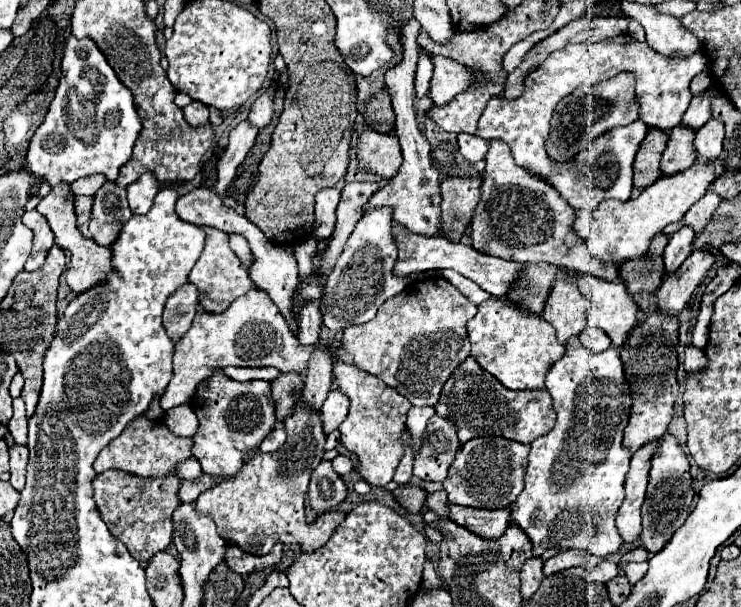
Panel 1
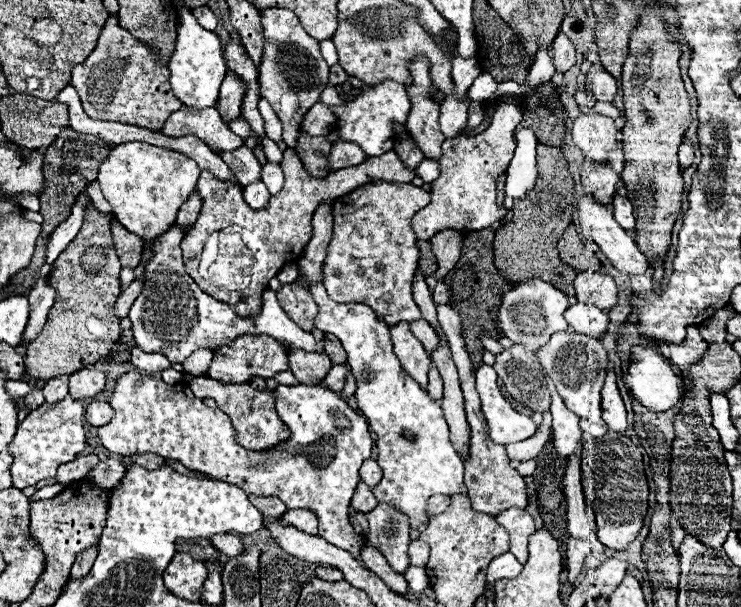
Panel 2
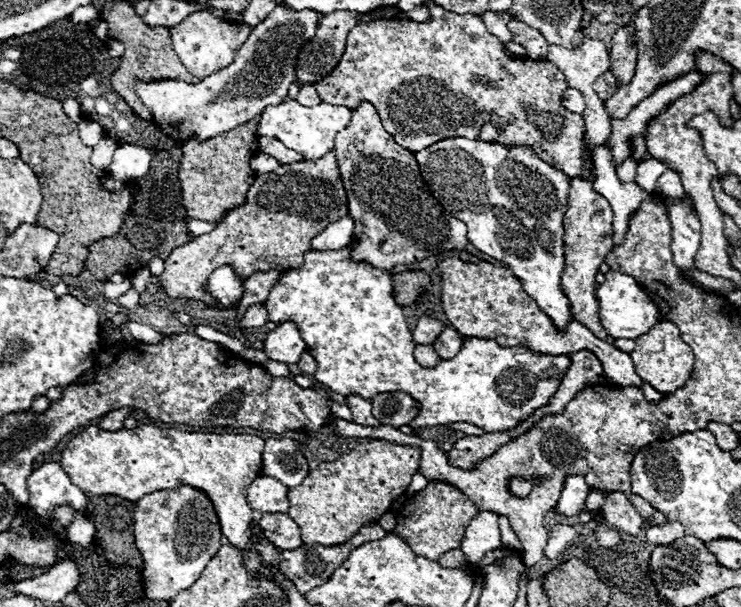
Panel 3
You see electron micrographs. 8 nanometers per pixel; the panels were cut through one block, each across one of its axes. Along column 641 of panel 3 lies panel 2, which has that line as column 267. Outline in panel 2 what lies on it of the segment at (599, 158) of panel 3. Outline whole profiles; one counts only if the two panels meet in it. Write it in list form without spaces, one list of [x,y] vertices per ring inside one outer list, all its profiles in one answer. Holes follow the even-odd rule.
[[[262,182],[250,184],[248,190],[244,190],[244,200],[248,202],[250,208],[262,210],[262,208],[266,208],[266,204],[268,204],[268,200],[270,200],[270,192],[268,192],[266,184],[262,184]]]

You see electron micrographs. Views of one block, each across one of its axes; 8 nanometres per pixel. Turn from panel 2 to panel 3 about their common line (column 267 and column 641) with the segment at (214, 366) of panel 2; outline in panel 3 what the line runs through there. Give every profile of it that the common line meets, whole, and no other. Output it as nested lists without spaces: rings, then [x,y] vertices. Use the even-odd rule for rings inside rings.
[[[660,322],[654,328],[650,328],[648,334],[638,336],[636,348],[630,356],[634,360],[636,374],[662,394],[668,394],[668,392],[684,386],[684,382],[690,378],[692,368],[694,368],[692,366],[694,364],[692,348],[686,342],[682,342],[678,326],[672,322]]]

